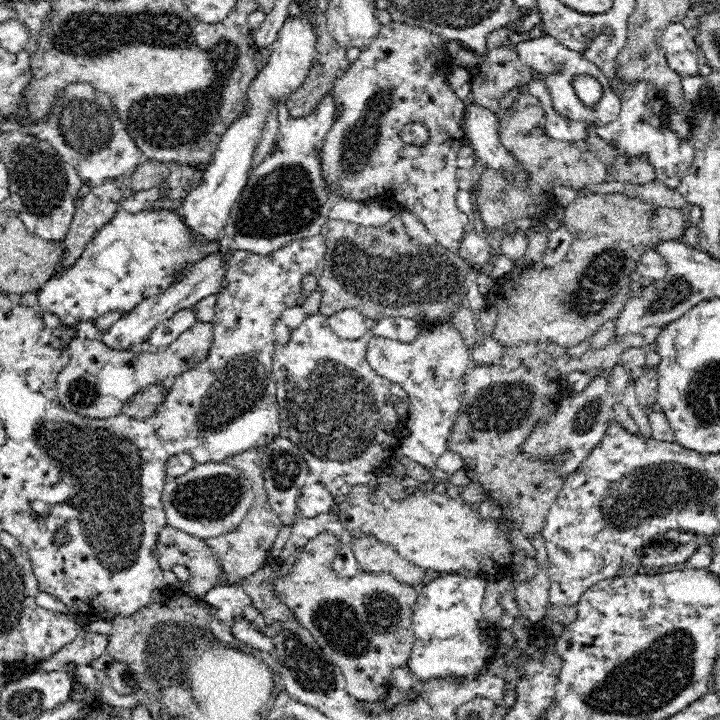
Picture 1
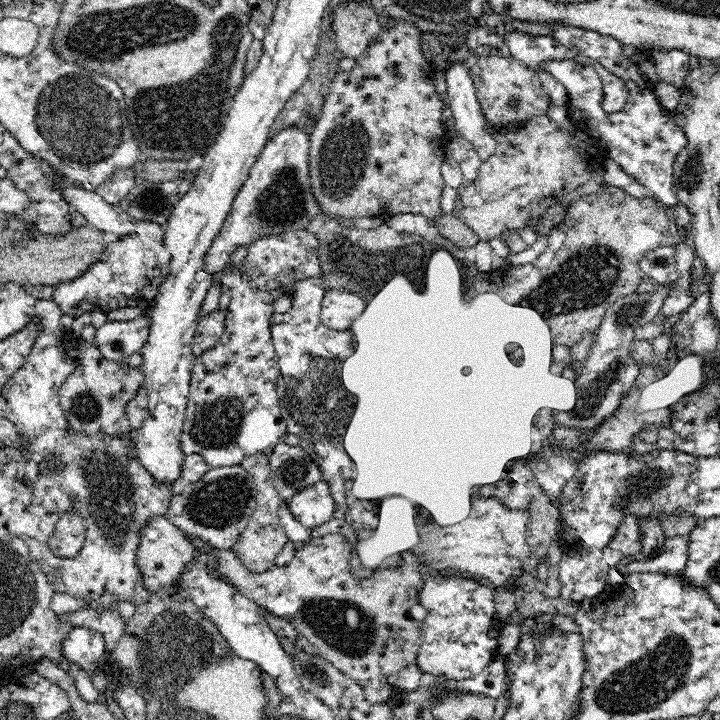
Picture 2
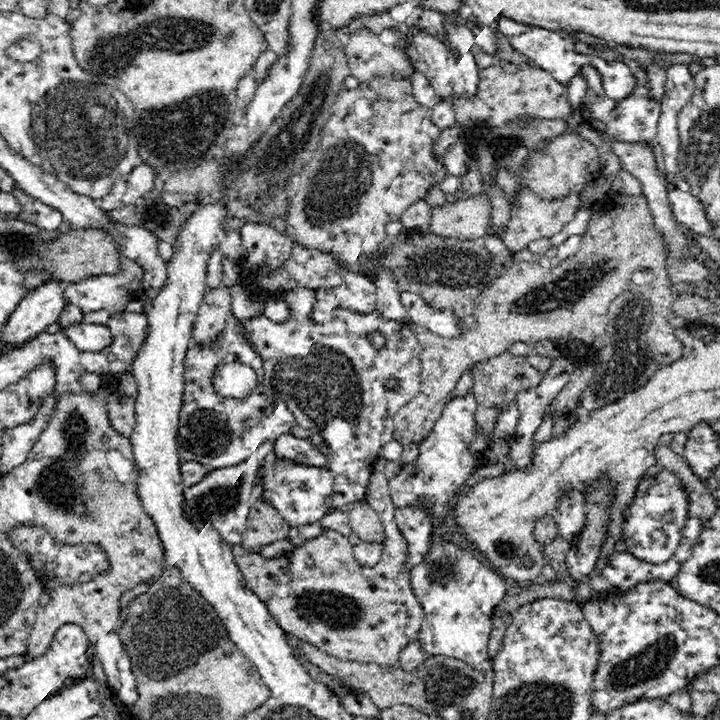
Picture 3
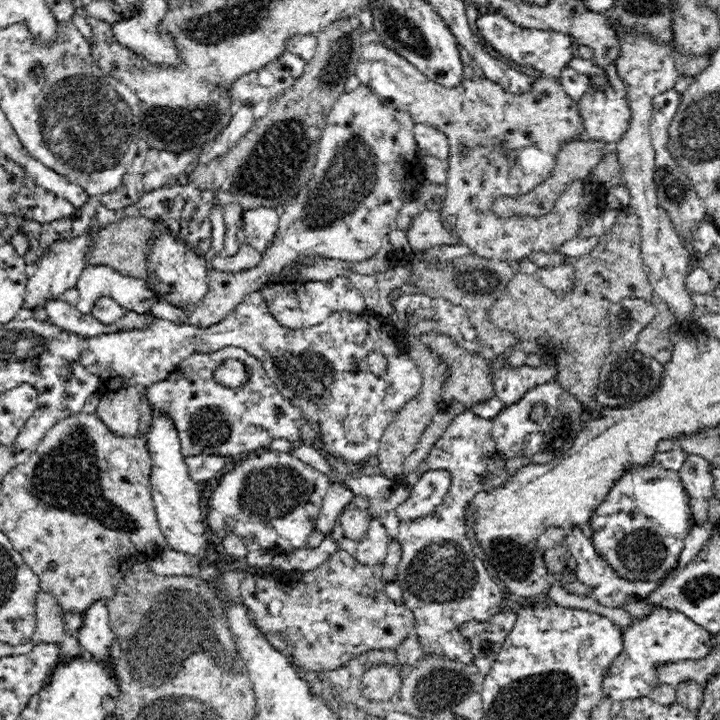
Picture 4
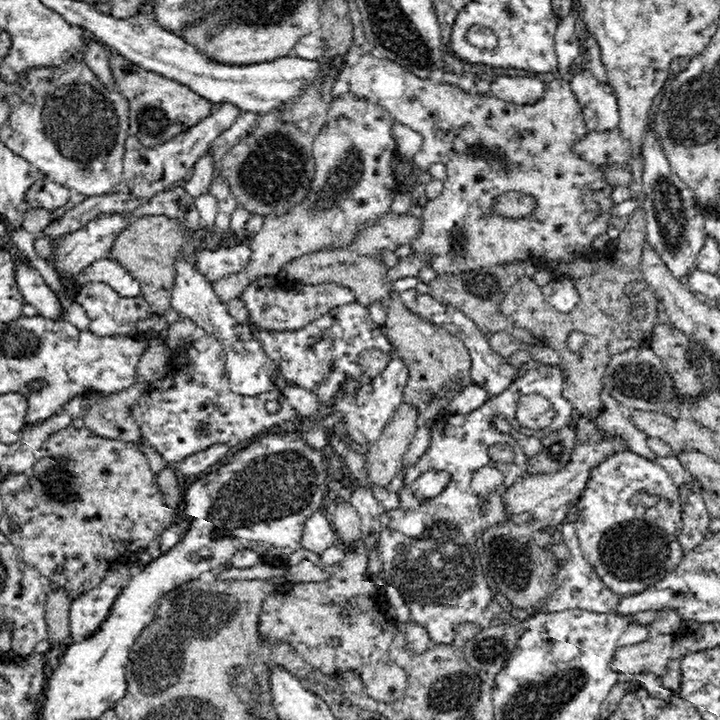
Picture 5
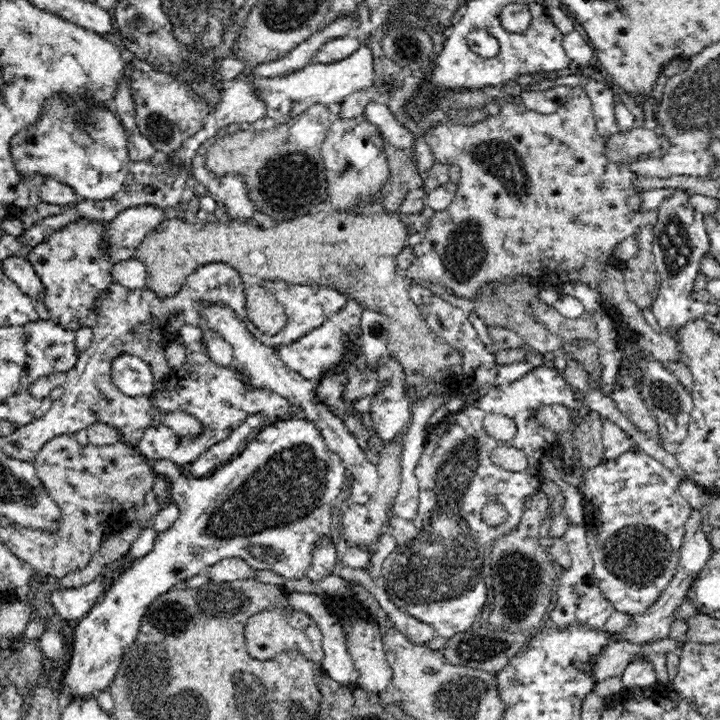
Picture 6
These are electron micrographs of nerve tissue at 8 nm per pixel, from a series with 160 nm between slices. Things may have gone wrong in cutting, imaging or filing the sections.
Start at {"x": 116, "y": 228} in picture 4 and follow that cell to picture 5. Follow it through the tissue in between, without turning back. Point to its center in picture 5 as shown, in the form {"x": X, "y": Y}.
{"x": 147, "y": 246}

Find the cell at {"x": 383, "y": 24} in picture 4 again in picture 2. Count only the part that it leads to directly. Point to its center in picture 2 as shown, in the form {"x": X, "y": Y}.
{"x": 470, "y": 121}

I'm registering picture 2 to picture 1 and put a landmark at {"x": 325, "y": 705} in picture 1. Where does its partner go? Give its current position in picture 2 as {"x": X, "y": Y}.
{"x": 330, "y": 709}

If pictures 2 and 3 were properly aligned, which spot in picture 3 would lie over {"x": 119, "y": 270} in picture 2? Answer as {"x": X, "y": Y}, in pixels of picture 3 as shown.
{"x": 109, "y": 273}

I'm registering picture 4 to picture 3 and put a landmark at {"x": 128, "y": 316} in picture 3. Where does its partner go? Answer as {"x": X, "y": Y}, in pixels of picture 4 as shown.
{"x": 133, "y": 309}

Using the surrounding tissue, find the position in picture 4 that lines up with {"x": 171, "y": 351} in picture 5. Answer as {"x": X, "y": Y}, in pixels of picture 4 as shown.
{"x": 177, "y": 353}

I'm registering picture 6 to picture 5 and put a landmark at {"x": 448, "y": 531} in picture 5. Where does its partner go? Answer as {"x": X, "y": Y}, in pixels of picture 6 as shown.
{"x": 454, "y": 533}

